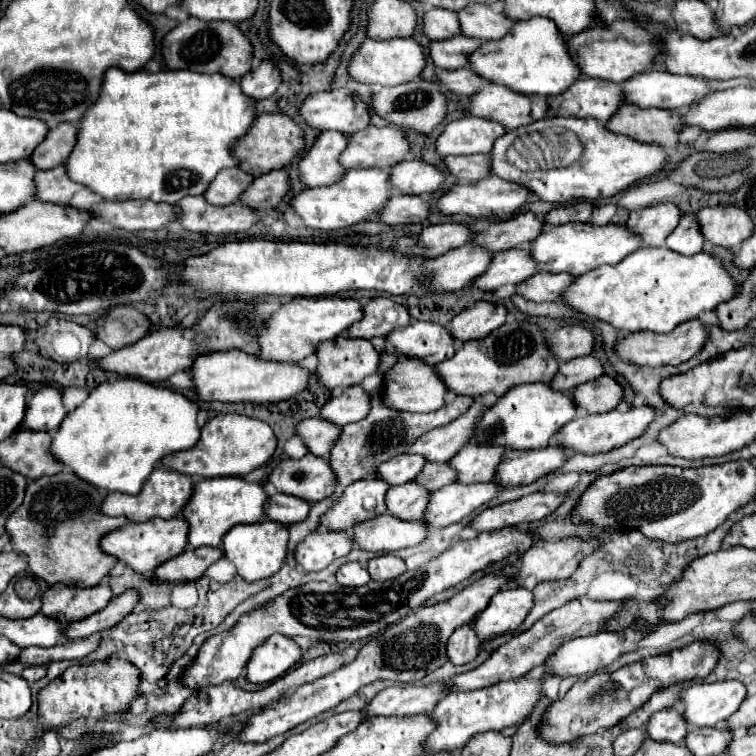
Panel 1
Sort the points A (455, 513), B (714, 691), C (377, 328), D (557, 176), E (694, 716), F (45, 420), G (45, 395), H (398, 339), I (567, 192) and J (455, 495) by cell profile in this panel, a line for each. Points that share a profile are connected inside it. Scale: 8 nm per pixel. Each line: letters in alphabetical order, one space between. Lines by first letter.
A J
B E
C
D I
F G
H

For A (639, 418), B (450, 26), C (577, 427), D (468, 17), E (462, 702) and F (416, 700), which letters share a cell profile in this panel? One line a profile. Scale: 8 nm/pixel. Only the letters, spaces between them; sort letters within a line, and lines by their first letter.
A C
B
D
E
F

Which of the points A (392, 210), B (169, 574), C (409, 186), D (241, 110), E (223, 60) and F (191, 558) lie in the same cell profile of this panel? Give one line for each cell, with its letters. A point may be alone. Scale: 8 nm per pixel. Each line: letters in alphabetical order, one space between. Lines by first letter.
A
B F
C
D
E

